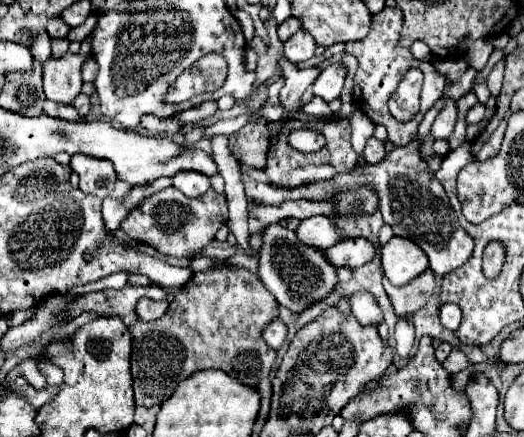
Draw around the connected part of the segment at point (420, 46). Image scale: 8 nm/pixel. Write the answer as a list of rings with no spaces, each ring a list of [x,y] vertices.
[[[415,41],[411,45],[411,53],[413,53],[415,59],[421,59],[421,61],[429,61],[431,59],[431,49],[423,41]]]

